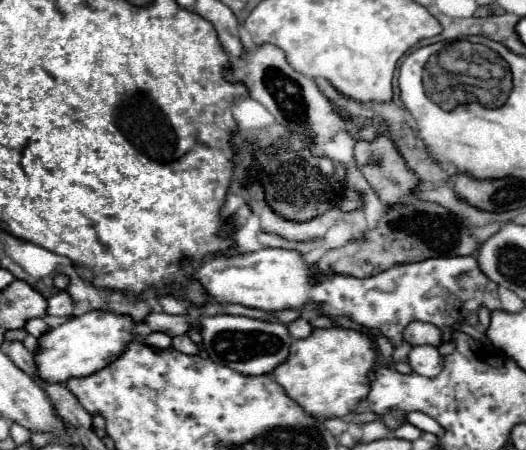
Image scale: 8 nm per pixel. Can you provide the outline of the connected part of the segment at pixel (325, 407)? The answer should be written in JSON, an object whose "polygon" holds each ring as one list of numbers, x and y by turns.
{"polygon":[[314,328,308,338,292,342,288,362,278,366,272,376,284,386,286,394,316,418,342,418,356,408,370,392,368,374,376,364,376,344,358,330]]}

